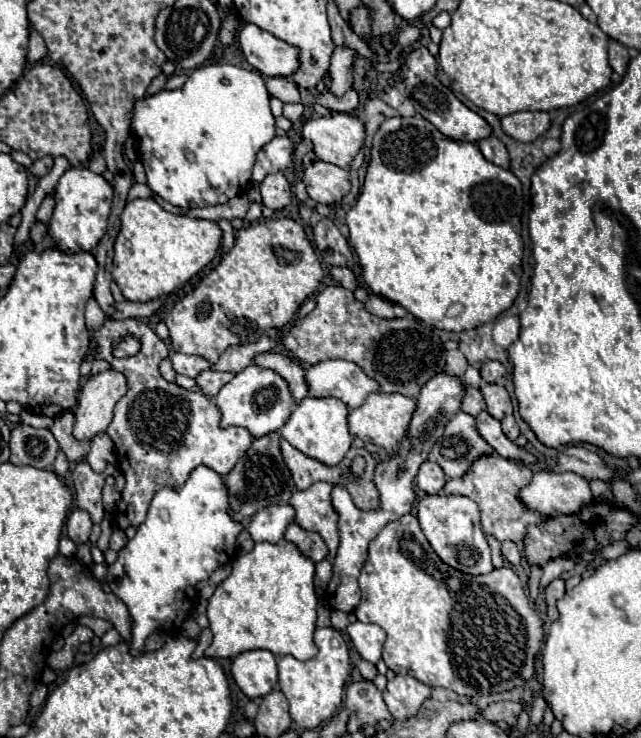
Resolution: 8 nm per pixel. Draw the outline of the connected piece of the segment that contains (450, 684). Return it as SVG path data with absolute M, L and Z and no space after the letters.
M404 515L388 523L370 543L368 559L360 575L362 601L354 613L362 623L376 623L388 633L382 653L388 669L408 673L428 687L450 689L460 697L502 693L534 679L544 627L532 605L528 621L528 597L518 575L510 567L494 569L488 575L466 575L450 567L448 575L448 567L430 547L414 515Z

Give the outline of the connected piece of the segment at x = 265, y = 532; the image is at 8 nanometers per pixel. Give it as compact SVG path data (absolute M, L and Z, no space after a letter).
M270 505L256 513L248 525L248 533L254 541L280 543L284 539L286 527L294 521L292 505Z

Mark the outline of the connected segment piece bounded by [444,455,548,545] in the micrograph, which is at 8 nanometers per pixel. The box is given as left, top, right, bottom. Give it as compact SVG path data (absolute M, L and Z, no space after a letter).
M486 455L474 461L474 465L468 469L468 473L460 479L448 479L444 493L446 495L466 495L480 507L482 513L482 529L488 535L494 535L498 541L514 541L522 543L526 537L528 525L544 523L548 517L540 513L528 513L526 505L520 501L518 493L520 487L528 485L532 481L532 471L520 461L510 461L500 455Z

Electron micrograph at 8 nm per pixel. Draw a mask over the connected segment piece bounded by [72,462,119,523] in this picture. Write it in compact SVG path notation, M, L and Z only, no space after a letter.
M79 462L72 471L72 481L76 489L76 505L84 509L92 523L100 523L104 517L102 509L102 487L108 475L116 475L118 467L109 464L102 474L94 473L87 462Z

